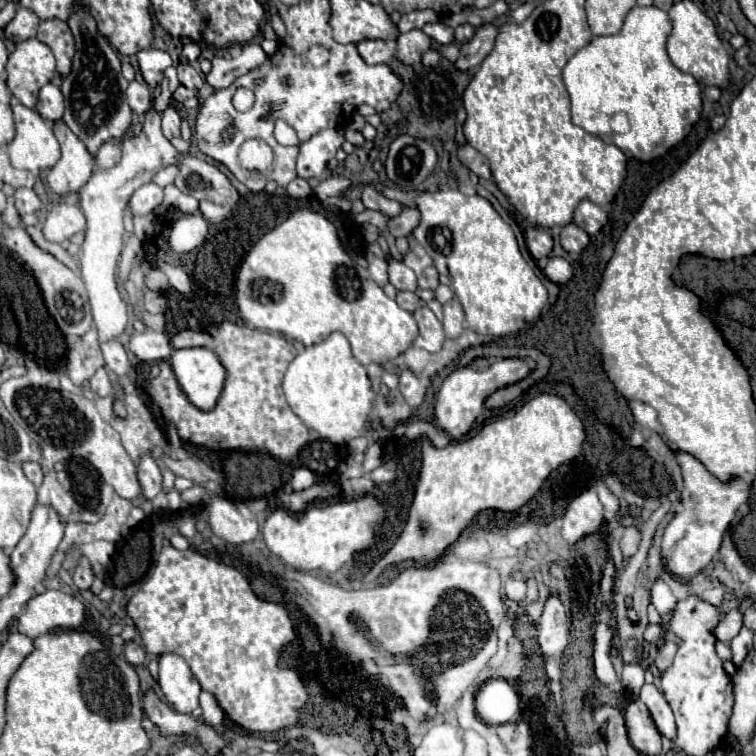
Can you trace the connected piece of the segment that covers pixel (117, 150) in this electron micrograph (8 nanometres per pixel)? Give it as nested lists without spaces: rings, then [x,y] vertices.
[[[107,141],[101,145],[97,157],[95,157],[95,163],[101,167],[101,169],[109,169],[109,167],[115,167],[117,165],[117,159],[121,159],[121,147],[113,141]]]

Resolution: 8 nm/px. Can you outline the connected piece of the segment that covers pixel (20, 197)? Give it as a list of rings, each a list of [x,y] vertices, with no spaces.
[[[17,189],[17,193],[15,193],[15,205],[17,205],[17,211],[21,215],[35,213],[35,211],[43,209],[43,203],[41,203],[39,197],[35,197],[33,189]]]

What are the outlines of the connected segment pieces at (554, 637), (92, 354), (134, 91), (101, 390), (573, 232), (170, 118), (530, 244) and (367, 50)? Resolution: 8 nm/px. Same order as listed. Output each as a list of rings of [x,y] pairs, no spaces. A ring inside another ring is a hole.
[[[551,595],[545,603],[545,611],[537,625],[537,641],[543,651],[543,659],[561,659],[569,643],[569,619],[565,615],[563,603],[557,595]]]
[[[87,331],[75,345],[69,347],[67,353],[67,373],[75,385],[81,385],[85,379],[89,379],[99,367],[103,367],[103,355],[97,341],[97,331]]]
[[[131,81],[127,89],[127,99],[129,99],[129,107],[137,115],[143,115],[151,107],[151,89],[145,83]]]
[[[99,369],[93,377],[91,377],[91,389],[101,395],[101,397],[107,397],[113,393],[113,383],[111,383],[111,377],[105,369]]]
[[[569,223],[561,231],[561,245],[569,253],[581,253],[589,245],[589,235],[581,231],[581,227],[577,227],[575,223]]]
[[[167,109],[163,115],[163,133],[167,139],[181,135],[181,119],[173,109]]]
[[[531,227],[531,229],[525,231],[525,241],[527,241],[527,249],[533,255],[533,259],[547,257],[553,249],[551,233],[547,233],[543,229],[537,229],[537,227]]]
[[[369,39],[361,41],[357,45],[359,55],[365,59],[369,65],[379,65],[379,63],[389,63],[395,55],[395,41],[381,41],[381,39]]]

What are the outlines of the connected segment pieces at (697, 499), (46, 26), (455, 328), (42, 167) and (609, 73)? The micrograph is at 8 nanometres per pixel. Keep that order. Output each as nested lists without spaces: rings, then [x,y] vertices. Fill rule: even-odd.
[[[675,451],[675,453],[683,471],[685,489],[681,493],[681,511],[673,517],[673,521],[665,529],[661,553],[665,557],[663,560],[667,569],[673,575],[693,577],[705,565],[709,565],[711,557],[719,551],[721,539],[729,529],[737,507],[749,497],[749,485],[741,477],[719,481],[691,453],[683,453],[683,451]]]
[[[59,19],[41,21],[37,39],[51,47],[51,51],[57,59],[57,73],[69,75],[71,61],[73,61],[73,35],[69,31],[69,25]]]
[[[451,299],[449,303],[443,305],[443,309],[445,309],[445,319],[443,319],[445,335],[449,339],[455,339],[465,329],[465,313],[463,313],[463,307],[461,307],[461,303],[457,299]]]
[[[13,101],[11,107],[17,125],[17,135],[7,145],[13,167],[33,171],[33,175],[49,171],[49,167],[61,157],[61,147],[53,129],[29,107],[17,101]]]
[[[637,5],[629,11],[617,35],[593,37],[593,41],[579,49],[563,67],[563,81],[571,97],[573,123],[605,143],[619,147],[623,153],[631,153],[643,163],[663,157],[671,147],[681,143],[701,115],[701,89],[695,77],[677,69],[667,55],[665,43],[671,27],[669,15],[659,7]]]

